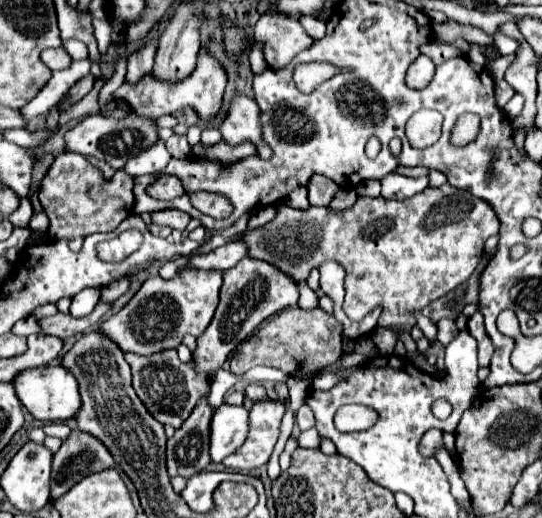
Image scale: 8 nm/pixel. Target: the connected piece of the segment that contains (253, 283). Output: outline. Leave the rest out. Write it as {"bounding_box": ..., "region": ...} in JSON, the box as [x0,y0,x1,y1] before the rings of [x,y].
{"bounding_box":[192,257,298,379],"region":[[[244,257],[236,263],[236,267],[228,269],[224,273],[224,285],[220,289],[220,303],[214,313],[214,319],[210,321],[210,327],[196,339],[196,349],[192,353],[192,361],[196,371],[202,371],[210,375],[210,379],[216,375],[218,369],[222,369],[228,355],[246,339],[250,337],[256,327],[268,319],[270,315],[298,305],[298,287],[296,283],[272,267],[270,263]]]}

